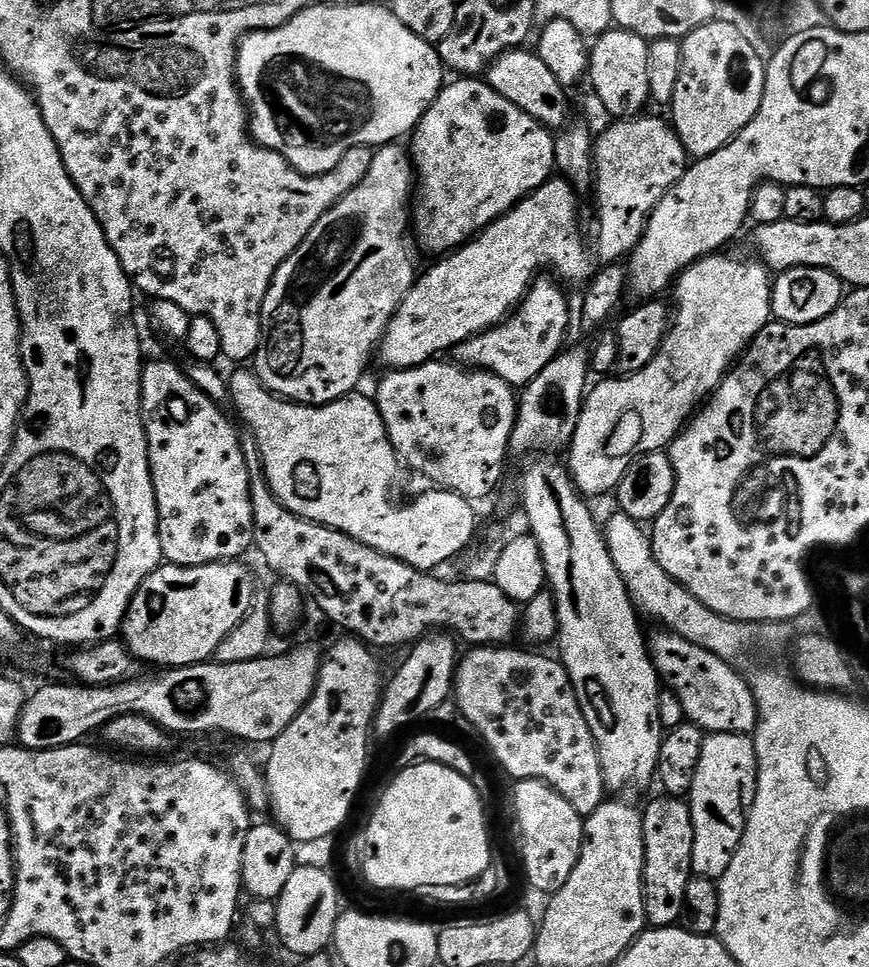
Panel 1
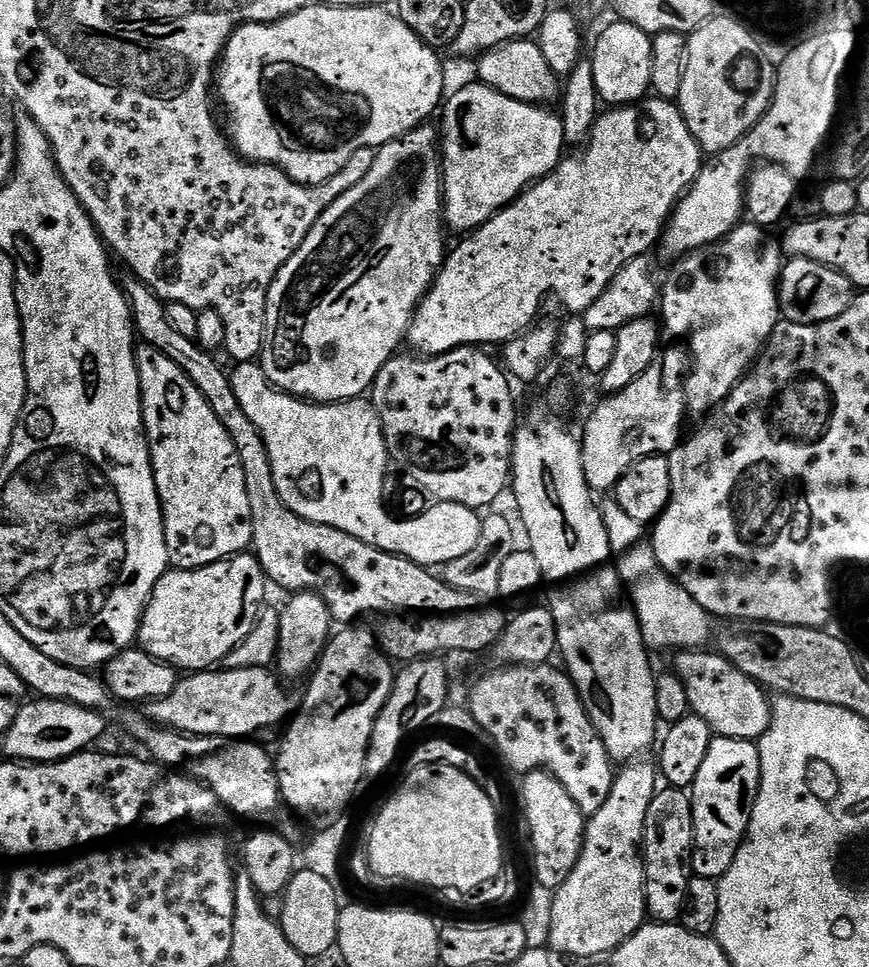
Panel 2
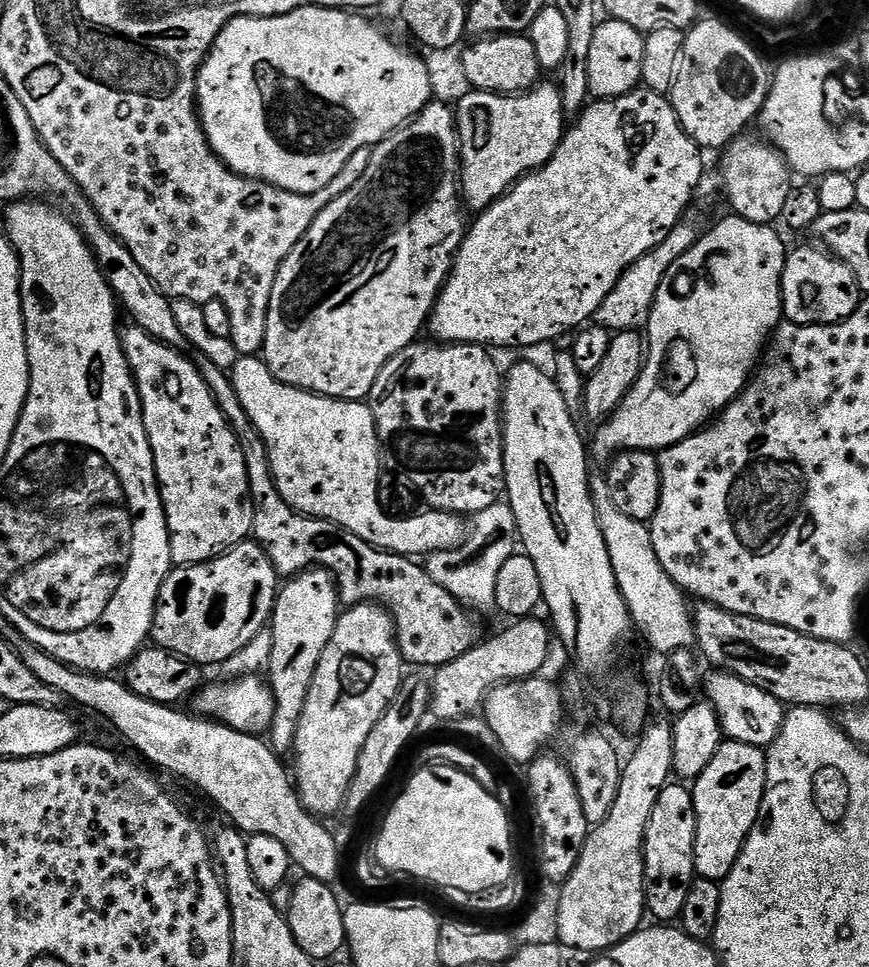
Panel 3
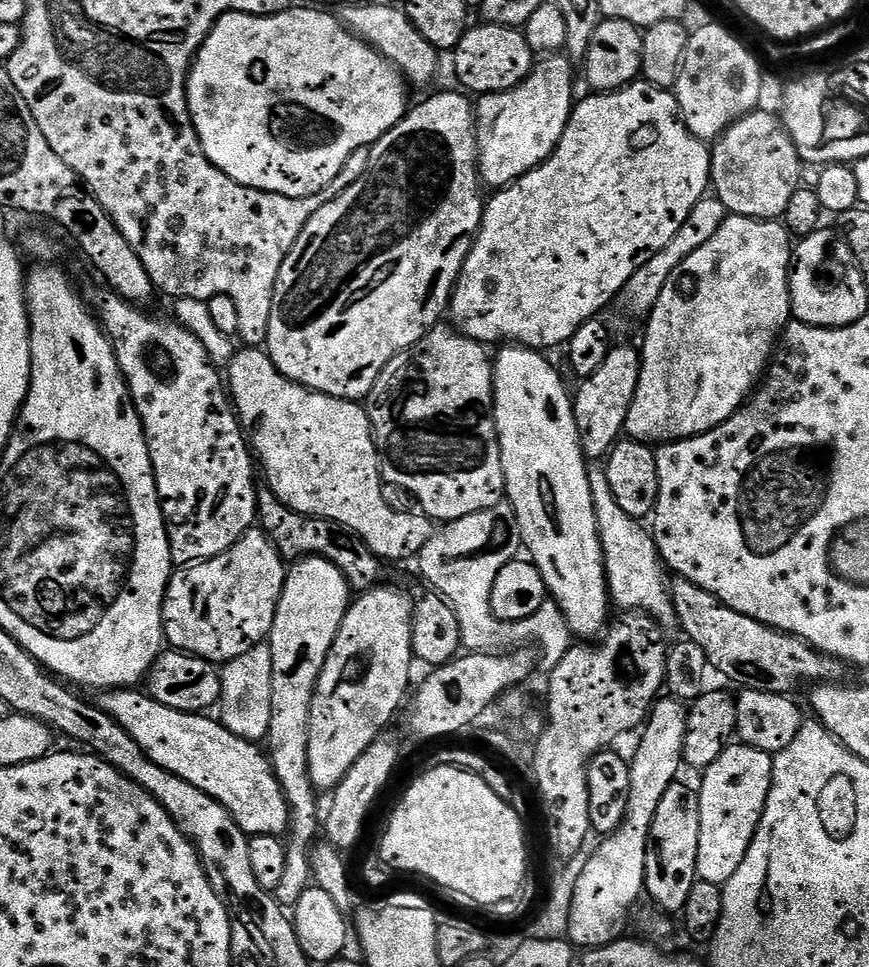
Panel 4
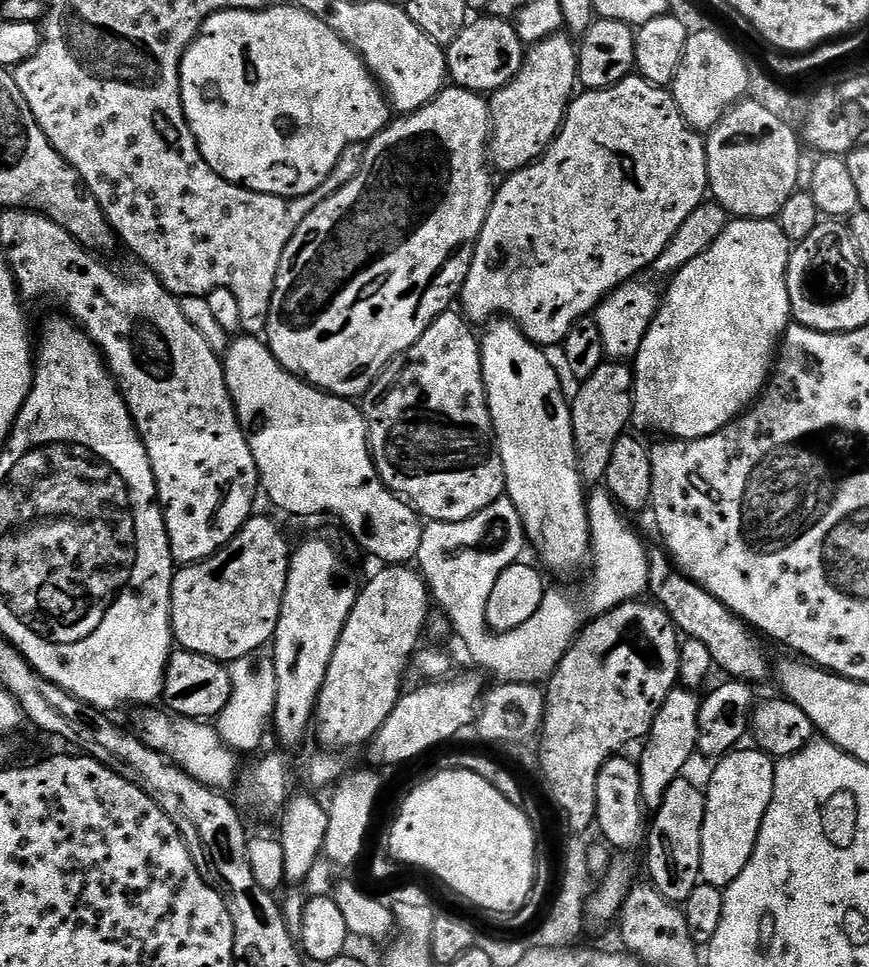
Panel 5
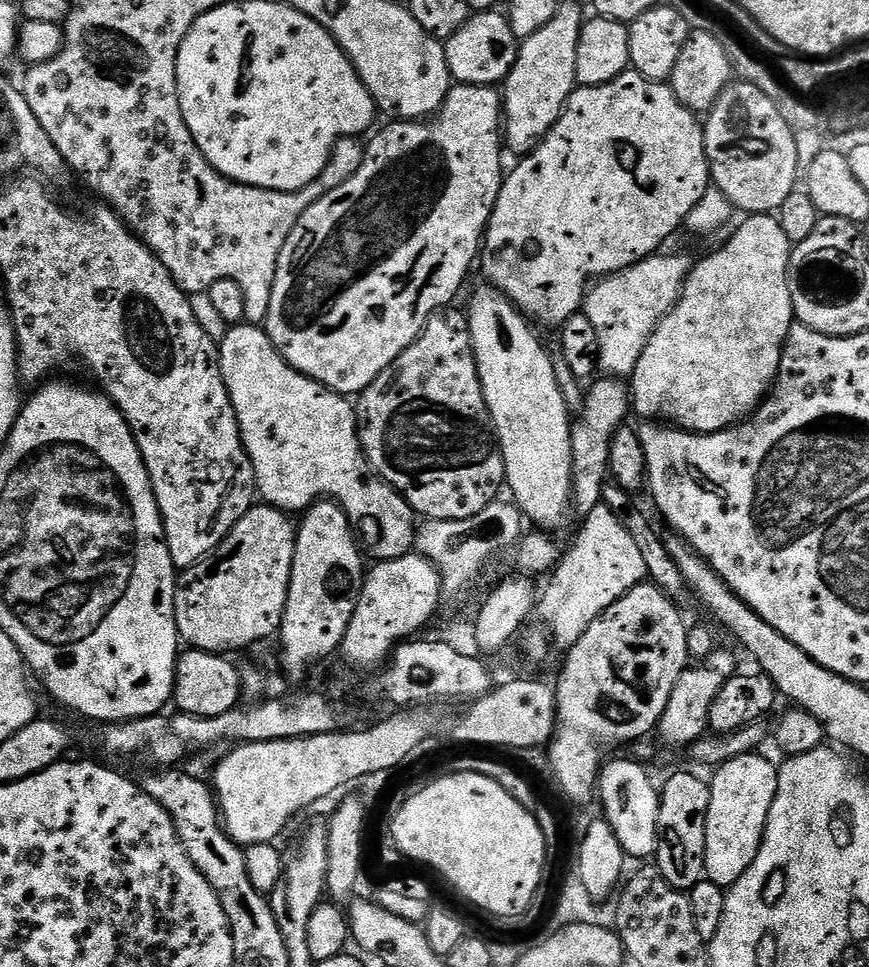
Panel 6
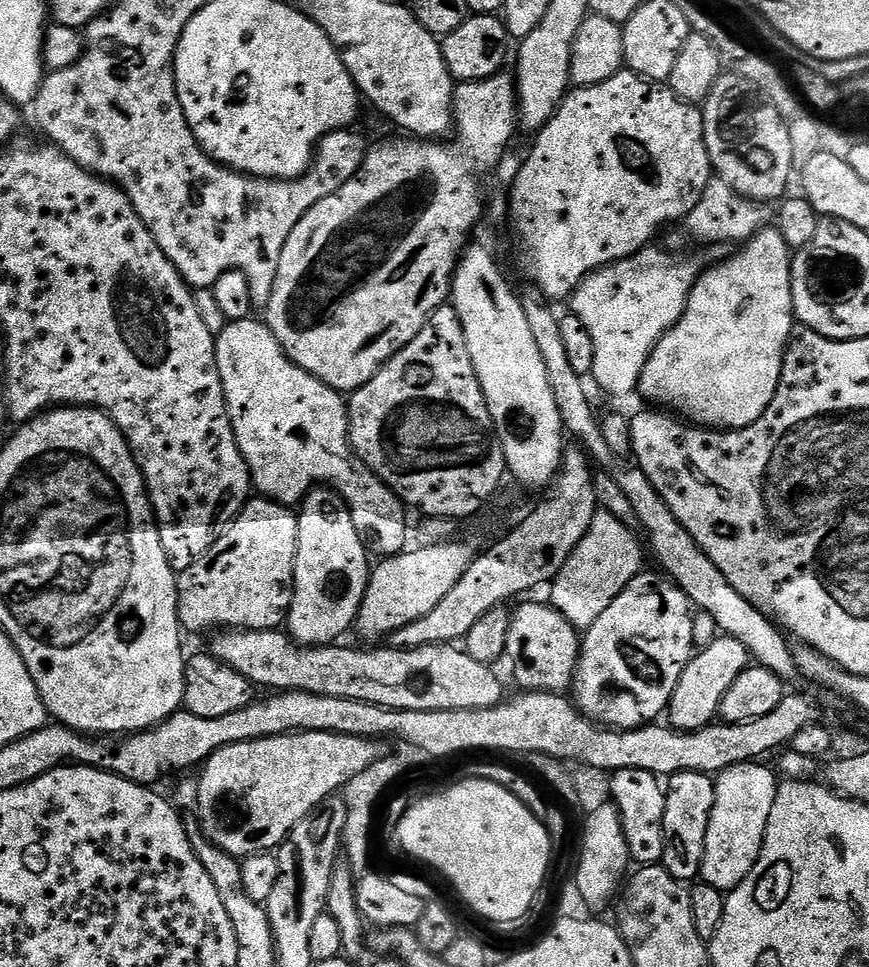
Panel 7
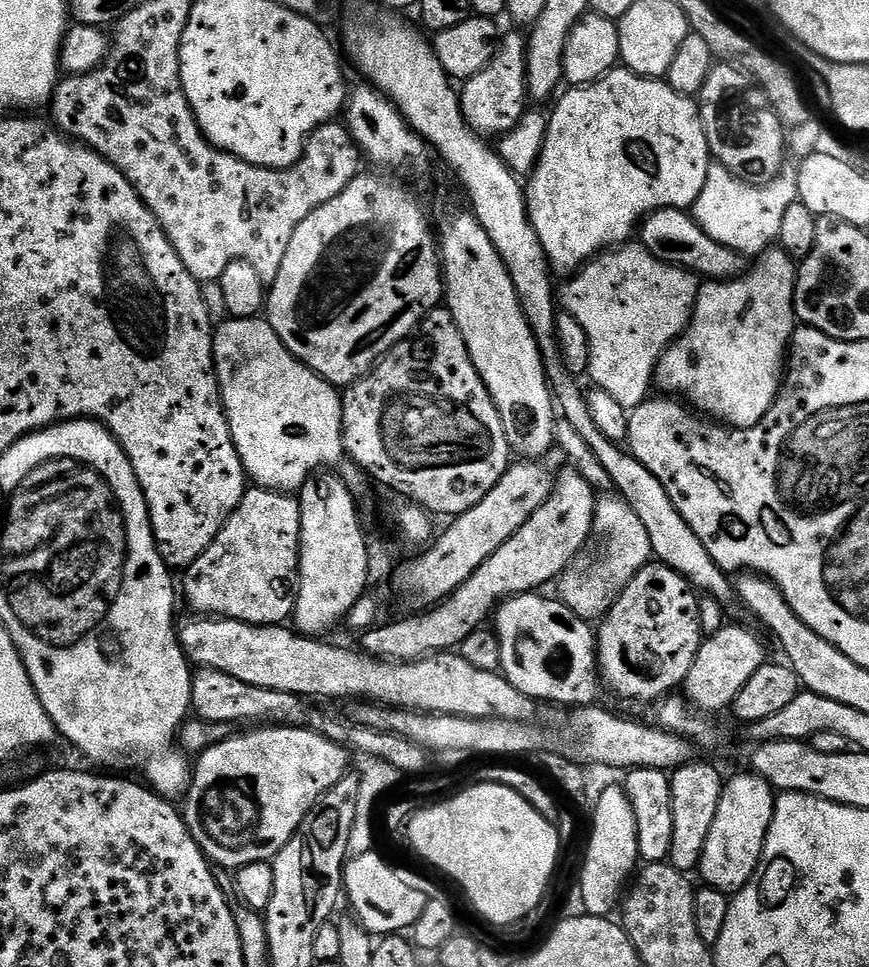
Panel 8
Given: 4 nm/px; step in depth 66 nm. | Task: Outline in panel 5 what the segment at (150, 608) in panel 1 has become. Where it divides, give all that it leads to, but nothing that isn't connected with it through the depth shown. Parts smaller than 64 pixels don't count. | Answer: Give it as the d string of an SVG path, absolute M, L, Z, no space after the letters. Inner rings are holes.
M254 514L242 526L242 530L238 530L236 537L225 548L220 549L219 552L208 557L208 559L201 560L199 564L189 564L181 567L172 578L172 635L175 643L185 652L202 654L206 658L214 658L221 662L231 662L243 656L251 656L267 649L273 643L273 636L279 622L279 612L282 610L283 594L287 584L289 557L290 546L288 548L288 540L284 537L283 530L270 517Z

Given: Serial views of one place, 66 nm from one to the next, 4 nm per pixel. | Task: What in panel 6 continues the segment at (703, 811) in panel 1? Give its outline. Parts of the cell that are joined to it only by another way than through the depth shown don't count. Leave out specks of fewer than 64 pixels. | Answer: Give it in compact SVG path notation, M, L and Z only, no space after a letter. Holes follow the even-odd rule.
M759 751L747 752L720 765L710 776L710 810L706 814L706 850L704 875L722 889L731 888L750 862L758 858L760 843L764 841L770 806L778 790L778 768Z

